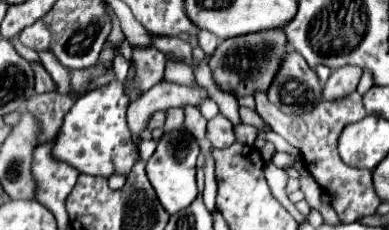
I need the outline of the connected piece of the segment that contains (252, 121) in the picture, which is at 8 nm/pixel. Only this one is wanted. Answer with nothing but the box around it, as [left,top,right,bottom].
[240,107,272,133]

